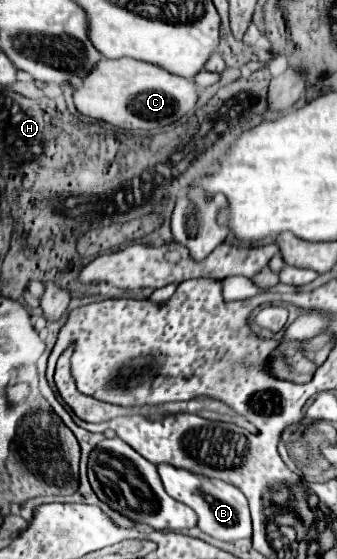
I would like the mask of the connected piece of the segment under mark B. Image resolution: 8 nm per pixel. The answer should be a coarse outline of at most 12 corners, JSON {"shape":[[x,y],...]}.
{"shape":[[160,464],[166,492],[218,540],[252,536],[246,496],[218,478]]}

